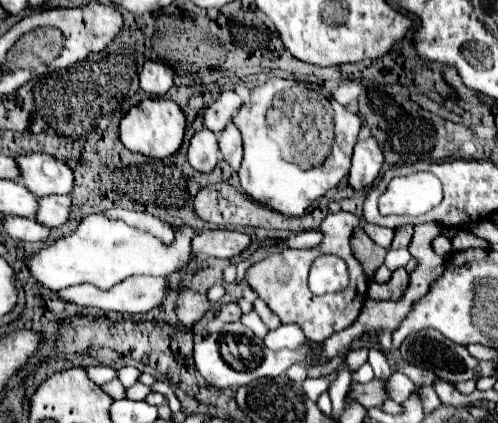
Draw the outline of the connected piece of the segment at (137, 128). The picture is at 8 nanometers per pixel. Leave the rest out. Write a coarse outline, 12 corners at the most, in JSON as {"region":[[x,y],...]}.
{"region":[[144,98],[120,120],[132,152],[166,158],[186,118],[176,102]]}

